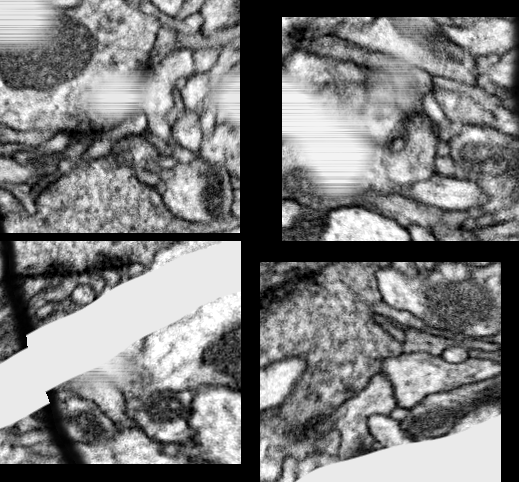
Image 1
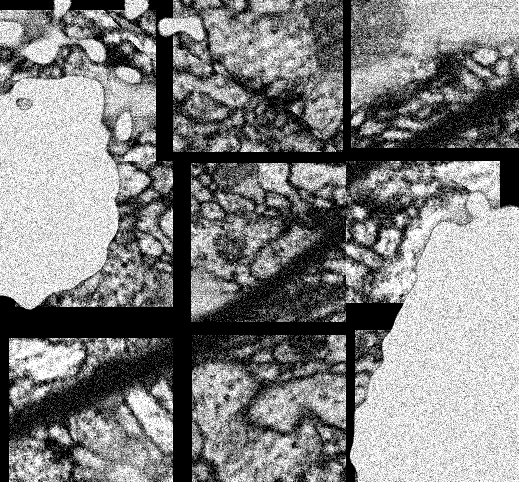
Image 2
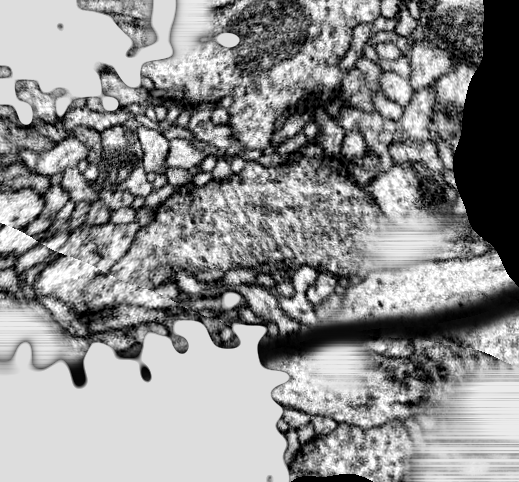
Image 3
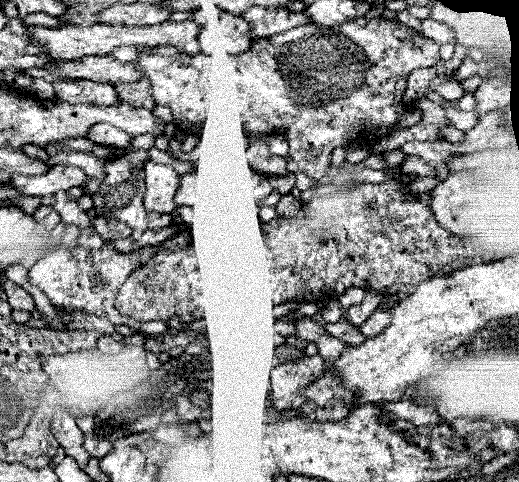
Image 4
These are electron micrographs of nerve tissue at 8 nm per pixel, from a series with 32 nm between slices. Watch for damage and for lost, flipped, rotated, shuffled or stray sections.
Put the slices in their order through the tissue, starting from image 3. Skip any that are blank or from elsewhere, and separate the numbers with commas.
3, 4, 2, 1

